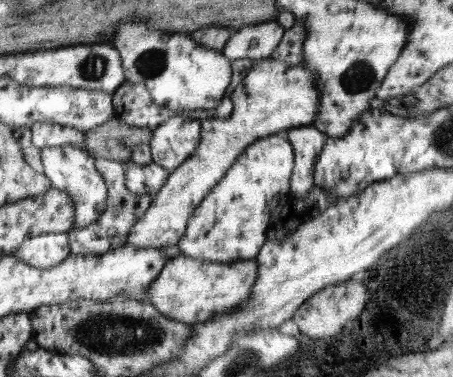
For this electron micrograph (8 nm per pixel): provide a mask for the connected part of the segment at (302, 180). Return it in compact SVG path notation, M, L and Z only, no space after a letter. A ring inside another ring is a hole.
M313 126L288 129L284 134L293 144L295 154L290 197L304 199L314 186L314 166L328 137Z

